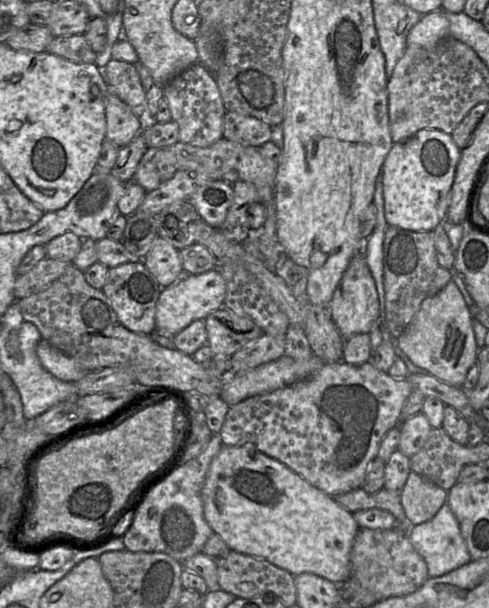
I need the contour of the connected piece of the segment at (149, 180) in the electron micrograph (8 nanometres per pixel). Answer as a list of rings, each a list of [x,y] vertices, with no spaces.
[[[148,147],[138,165],[134,181],[146,192],[151,192],[170,180],[175,172],[174,155],[170,149]]]

